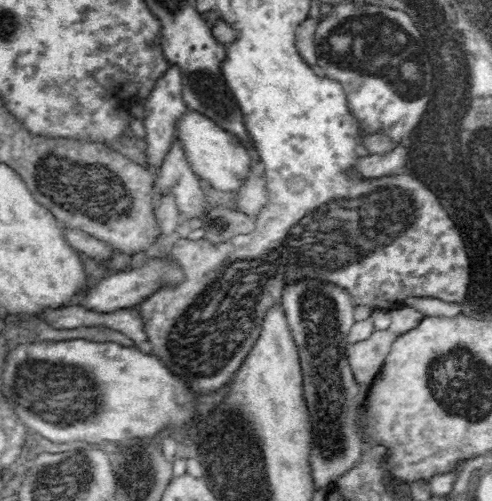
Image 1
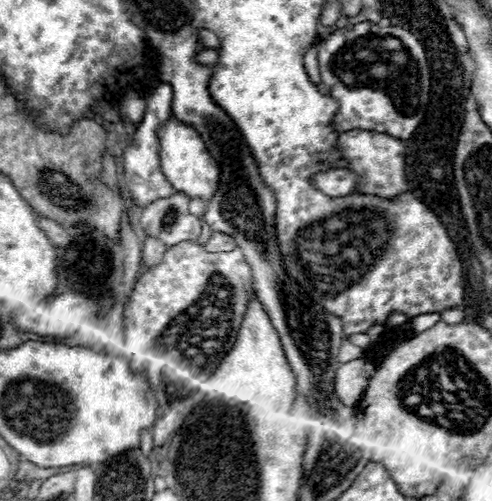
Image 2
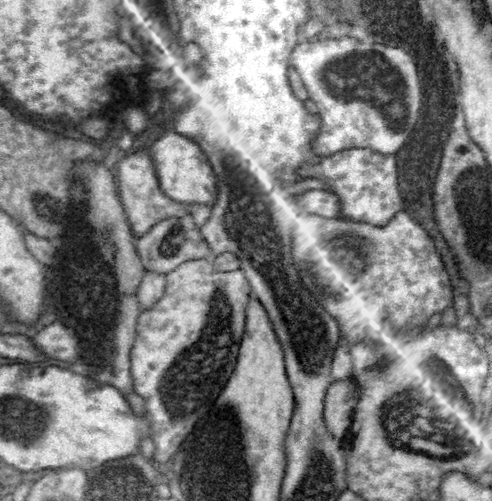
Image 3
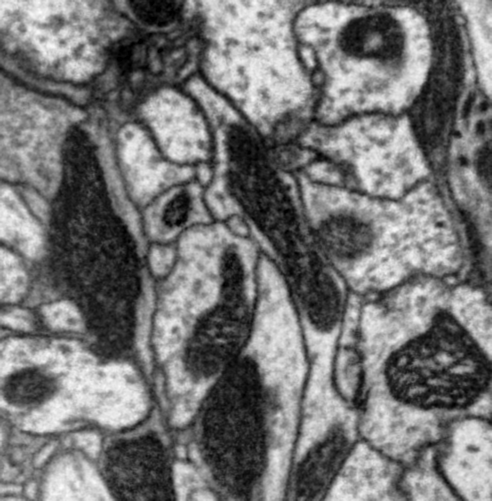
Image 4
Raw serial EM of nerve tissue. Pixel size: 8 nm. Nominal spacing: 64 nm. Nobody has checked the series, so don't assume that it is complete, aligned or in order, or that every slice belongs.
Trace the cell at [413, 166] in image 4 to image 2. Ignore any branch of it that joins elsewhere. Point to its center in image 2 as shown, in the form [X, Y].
[376, 157]

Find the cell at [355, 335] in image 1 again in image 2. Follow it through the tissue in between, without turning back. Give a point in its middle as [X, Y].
[351, 352]

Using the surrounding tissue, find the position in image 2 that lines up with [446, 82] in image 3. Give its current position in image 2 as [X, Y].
[454, 64]

